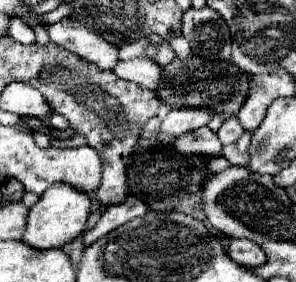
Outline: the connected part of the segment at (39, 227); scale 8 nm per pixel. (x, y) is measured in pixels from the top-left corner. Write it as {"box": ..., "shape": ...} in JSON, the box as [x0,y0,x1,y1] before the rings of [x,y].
{"box":[23,183,91,249],"shape":[[[57,183],[57,185],[49,187],[49,191],[45,191],[41,195],[41,199],[29,209],[23,241],[27,245],[31,245],[33,249],[63,247],[65,243],[77,239],[77,235],[85,231],[85,223],[89,217],[89,205],[91,205],[91,197],[69,185]]]}

